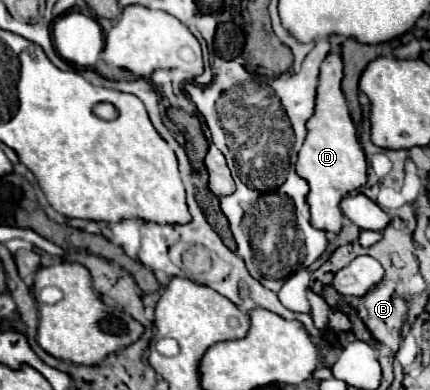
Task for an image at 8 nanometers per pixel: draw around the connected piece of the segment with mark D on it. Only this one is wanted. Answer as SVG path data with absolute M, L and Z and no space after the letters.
M336 54L336 72L320 72L316 88L316 108L312 118L306 122L306 140L298 152L296 172L310 184L306 202L310 206L310 222L314 228L338 234L342 230L342 210L340 200L344 194L358 190L366 184L366 160L362 146L356 136L354 122L348 114L344 94L340 90L342 82L342 56Z

